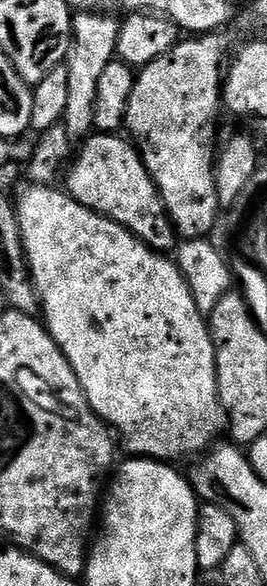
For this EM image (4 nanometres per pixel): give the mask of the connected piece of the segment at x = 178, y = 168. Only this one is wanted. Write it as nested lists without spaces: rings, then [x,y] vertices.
[[[229,32],[189,36],[186,39],[186,42],[185,39],[178,41],[151,64],[140,67],[137,83],[131,92],[131,104],[127,104],[124,125],[128,137],[141,153],[153,183],[157,185],[173,229],[182,239],[208,236],[219,213],[213,141],[217,138],[217,117],[223,114],[223,71],[235,50]]]

